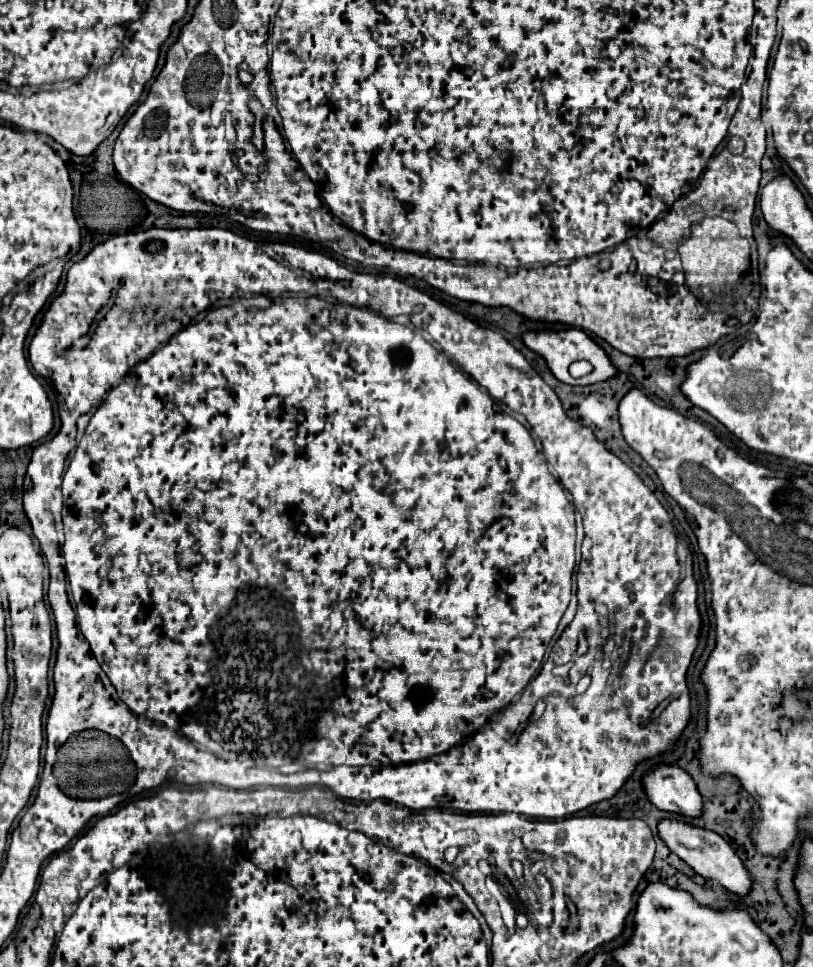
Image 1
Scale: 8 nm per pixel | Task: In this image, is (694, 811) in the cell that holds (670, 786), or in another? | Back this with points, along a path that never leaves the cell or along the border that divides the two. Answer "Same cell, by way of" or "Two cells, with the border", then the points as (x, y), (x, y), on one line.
Same cell, by way of (670, 788)

